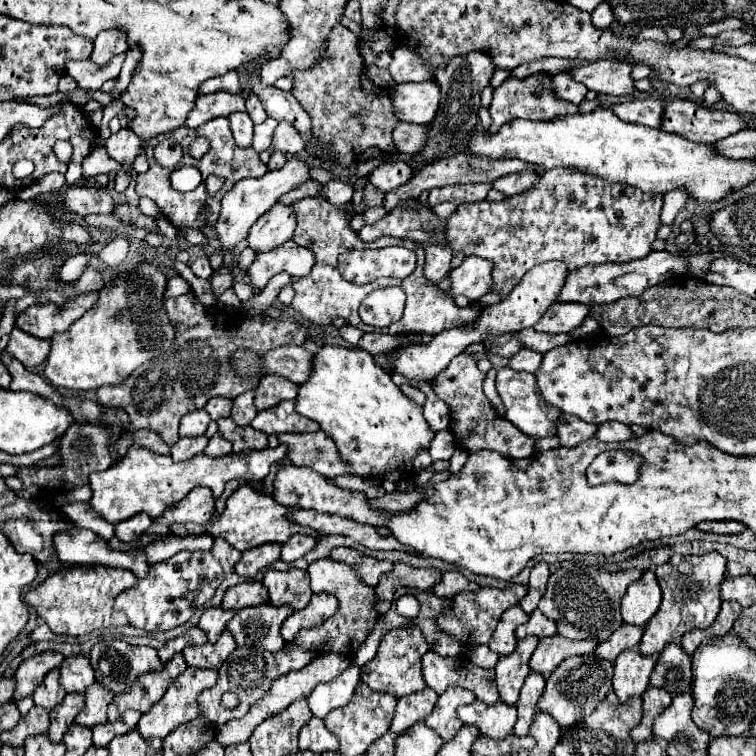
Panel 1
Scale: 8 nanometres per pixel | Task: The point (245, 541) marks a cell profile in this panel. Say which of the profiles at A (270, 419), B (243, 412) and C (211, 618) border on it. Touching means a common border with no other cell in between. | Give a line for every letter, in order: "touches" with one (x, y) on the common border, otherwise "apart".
A: apart
B: apart
C: apart

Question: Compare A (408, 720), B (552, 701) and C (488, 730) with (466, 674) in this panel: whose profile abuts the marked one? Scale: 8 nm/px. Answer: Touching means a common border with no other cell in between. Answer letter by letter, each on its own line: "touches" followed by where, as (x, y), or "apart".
A: touches (433, 689)
B: apart
C: touches (486, 703)

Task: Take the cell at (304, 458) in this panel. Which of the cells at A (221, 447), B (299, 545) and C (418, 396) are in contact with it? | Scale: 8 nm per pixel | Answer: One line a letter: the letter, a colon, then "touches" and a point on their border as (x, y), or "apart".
A: apart
B: apart
C: apart

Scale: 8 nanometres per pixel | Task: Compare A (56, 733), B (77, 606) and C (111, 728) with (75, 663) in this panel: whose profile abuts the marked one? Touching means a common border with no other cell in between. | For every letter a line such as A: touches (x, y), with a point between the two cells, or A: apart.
A: touches (76, 692)
B: apart
C: apart

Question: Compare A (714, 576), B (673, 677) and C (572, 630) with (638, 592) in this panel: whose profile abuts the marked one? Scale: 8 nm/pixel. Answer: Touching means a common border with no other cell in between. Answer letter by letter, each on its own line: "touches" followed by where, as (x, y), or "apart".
A: touches (658, 606)
B: apart
C: touches (624, 595)

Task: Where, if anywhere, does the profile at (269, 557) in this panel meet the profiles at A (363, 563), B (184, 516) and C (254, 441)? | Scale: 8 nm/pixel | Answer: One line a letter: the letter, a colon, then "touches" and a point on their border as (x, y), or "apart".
A: apart
B: apart
C: apart

